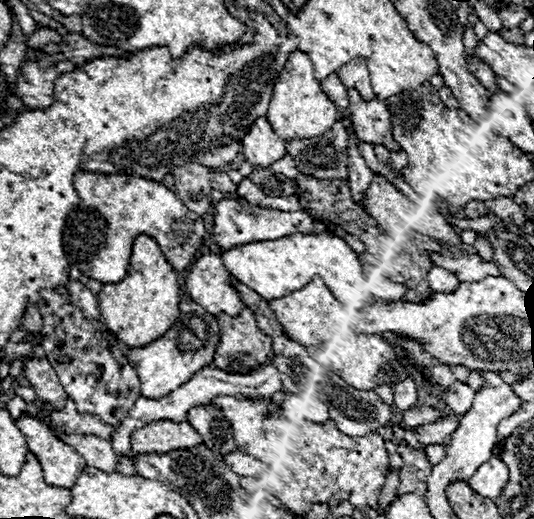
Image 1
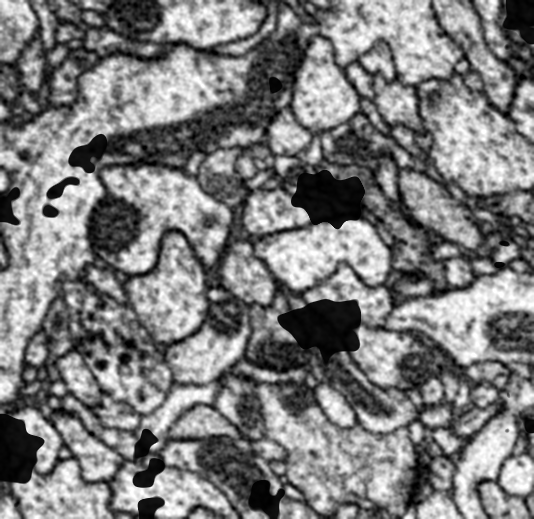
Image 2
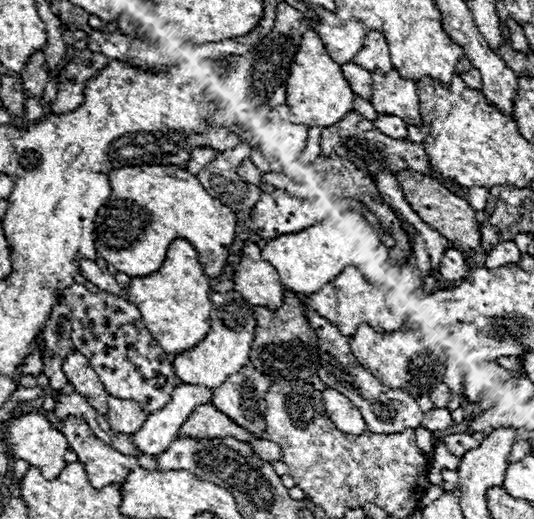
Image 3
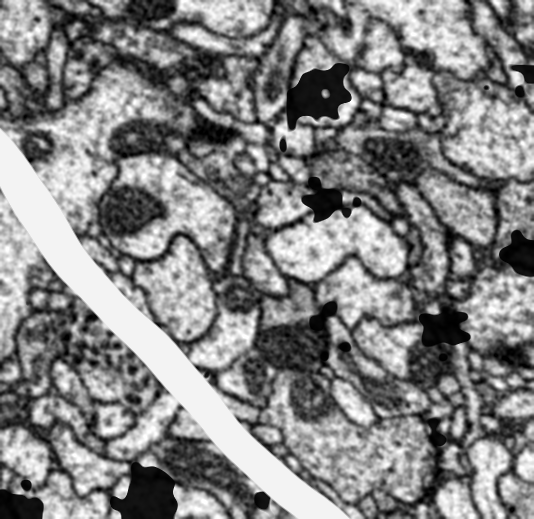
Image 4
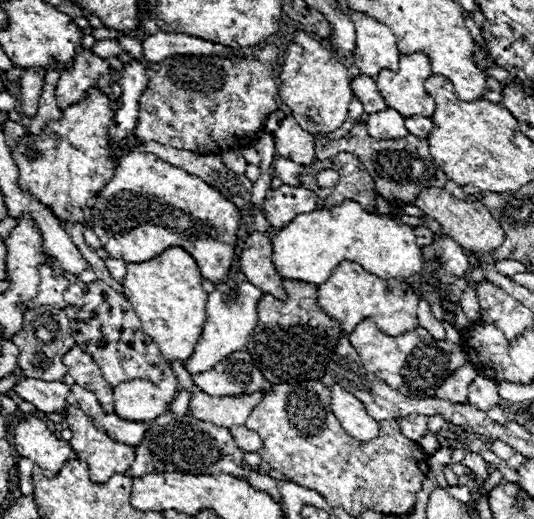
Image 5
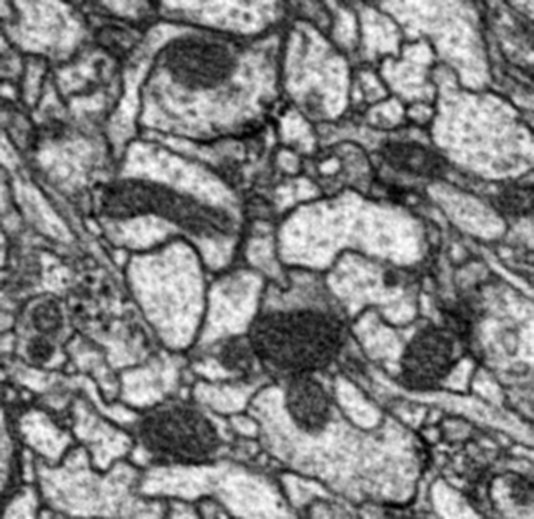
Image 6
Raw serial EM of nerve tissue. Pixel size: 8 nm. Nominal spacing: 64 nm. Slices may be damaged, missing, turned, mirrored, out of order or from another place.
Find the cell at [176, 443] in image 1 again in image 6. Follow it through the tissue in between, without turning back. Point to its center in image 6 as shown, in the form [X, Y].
[230, 398]

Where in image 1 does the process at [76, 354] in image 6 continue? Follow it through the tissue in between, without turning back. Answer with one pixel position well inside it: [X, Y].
[44, 379]

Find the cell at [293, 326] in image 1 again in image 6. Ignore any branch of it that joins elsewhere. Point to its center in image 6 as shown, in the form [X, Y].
[357, 282]

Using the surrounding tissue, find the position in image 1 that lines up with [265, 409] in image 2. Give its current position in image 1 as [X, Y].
[233, 419]

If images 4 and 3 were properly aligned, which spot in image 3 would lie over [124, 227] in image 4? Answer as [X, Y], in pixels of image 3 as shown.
[119, 239]

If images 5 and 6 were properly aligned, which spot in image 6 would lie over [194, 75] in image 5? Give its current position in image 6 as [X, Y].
[195, 64]

